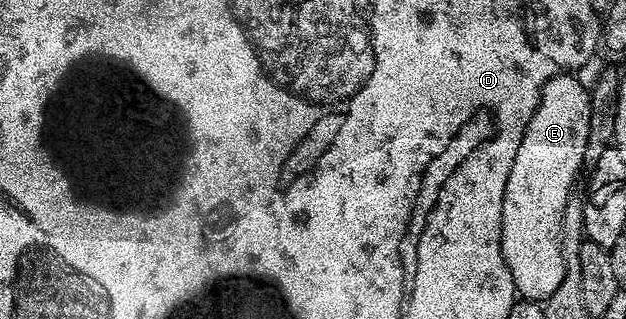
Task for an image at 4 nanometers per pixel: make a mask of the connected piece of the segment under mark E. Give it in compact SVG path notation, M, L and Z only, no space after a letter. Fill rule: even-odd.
M562 73L546 82L542 88L540 103L524 131L524 139L520 139L520 151L516 151L516 159L504 187L502 208L502 250L508 271L512 273L514 292L519 298L545 303L564 279L565 264L560 247L561 216L575 188L573 185L578 177L578 169L583 168L589 118L589 88L582 86L574 75Z

